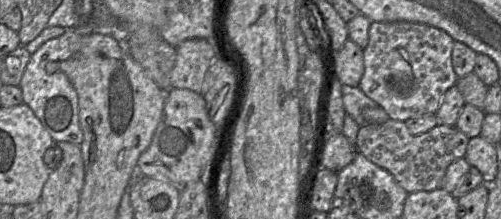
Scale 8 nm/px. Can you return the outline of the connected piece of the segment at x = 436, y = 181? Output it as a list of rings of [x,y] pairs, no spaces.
[[[388,119],[384,123],[361,125],[355,147],[369,161],[388,171],[409,194],[441,188],[448,166],[465,157],[469,140],[456,126],[438,124],[423,134],[412,135],[404,121]]]

